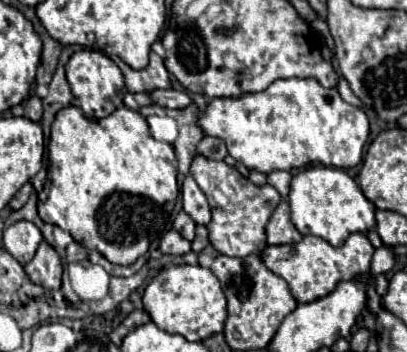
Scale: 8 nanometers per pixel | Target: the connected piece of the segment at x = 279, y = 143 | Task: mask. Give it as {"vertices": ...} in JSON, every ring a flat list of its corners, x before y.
{"vertices":[[313,78,277,80,267,90,257,94,243,94,241,98,213,98,201,116,201,128,205,134,221,138,237,162,243,162,249,170,259,170,263,174,273,170,295,170,311,162,335,168,353,168,361,162,363,148,369,140,367,114,361,108,347,104,335,88,323,88]]}

